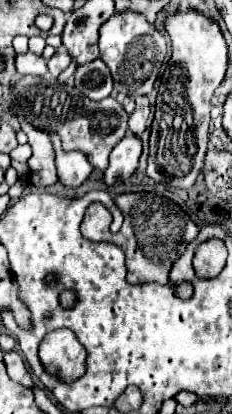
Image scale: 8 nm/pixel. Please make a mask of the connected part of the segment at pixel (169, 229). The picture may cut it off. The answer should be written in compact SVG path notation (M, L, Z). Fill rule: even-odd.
M146 192L118 194L116 204L124 214L124 224L114 234L112 242L120 246L126 254L126 268L128 268L126 280L130 284L142 284L142 282L168 284L170 266L184 252L190 240L194 240L194 236L198 234L198 226L176 202L154 194L146 194Z

